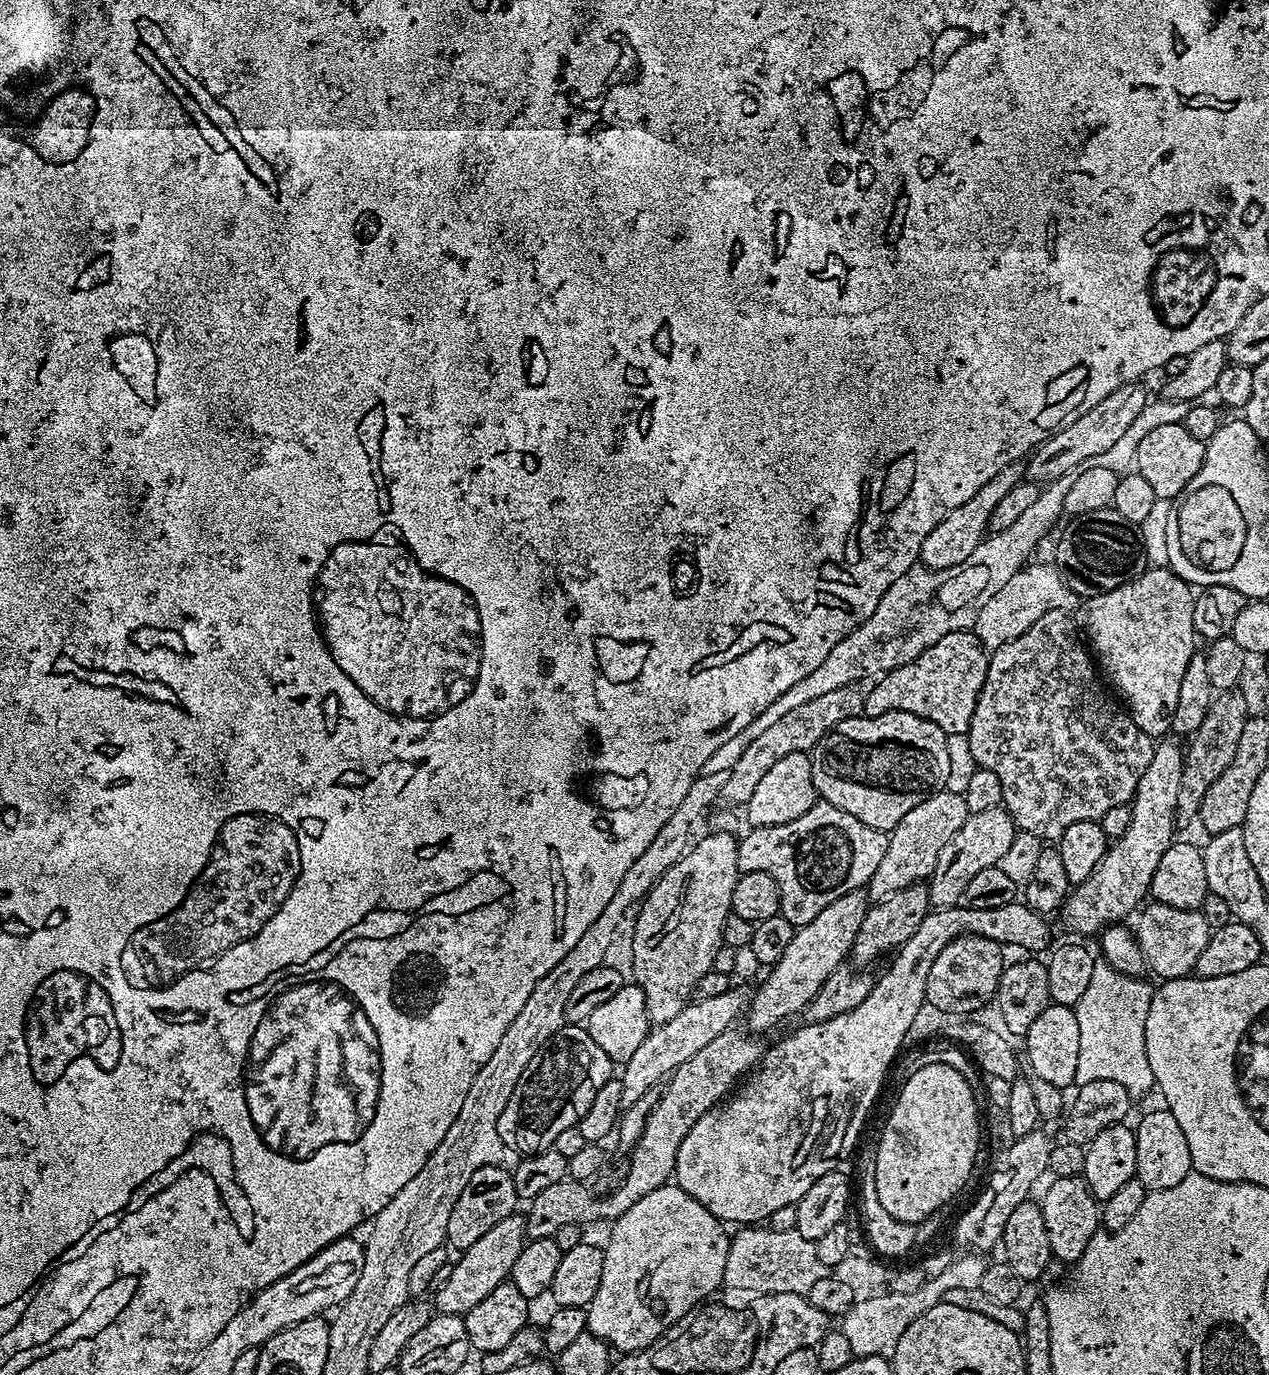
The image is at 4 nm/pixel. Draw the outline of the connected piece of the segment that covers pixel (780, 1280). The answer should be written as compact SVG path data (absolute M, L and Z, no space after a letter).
M744 1226L737 1236L731 1237L726 1254L724 1284L737 1288L740 1294L763 1294L766 1292L798 1292L806 1294L818 1278L826 1275L813 1241L802 1238L795 1230L775 1232L767 1226Z

